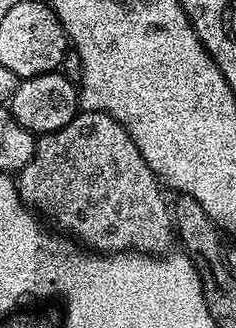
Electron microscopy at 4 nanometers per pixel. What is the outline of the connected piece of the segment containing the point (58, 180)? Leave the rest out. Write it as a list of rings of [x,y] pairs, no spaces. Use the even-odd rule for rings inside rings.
[[[77,111],[75,118],[66,122],[62,130],[43,133],[37,139],[34,158],[30,158],[18,173],[18,187],[20,197],[29,208],[41,217],[49,216],[57,224],[57,229],[71,234],[85,249],[102,254],[131,250],[164,254],[173,247],[174,216],[169,201],[167,204],[160,193],[161,181],[157,180],[150,166],[146,166],[146,158],[142,158],[128,131],[104,112]]]

